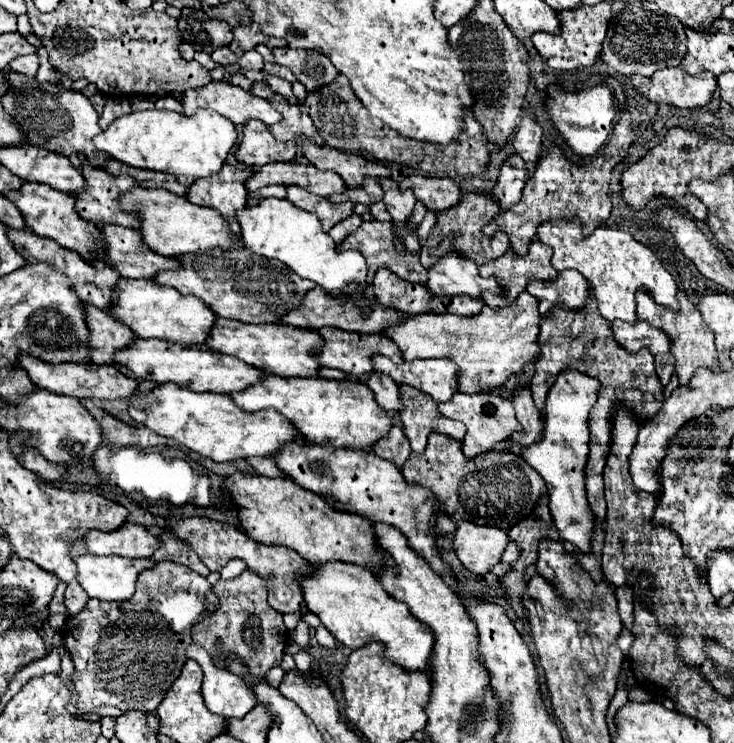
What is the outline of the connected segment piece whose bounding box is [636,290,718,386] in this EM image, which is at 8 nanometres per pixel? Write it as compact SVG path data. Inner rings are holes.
M678 290L676 294L678 300L678 312L672 312L672 308L660 308L660 304L656 304L648 292L636 292L636 302L638 302L638 316L646 322L650 322L656 328L662 328L664 332L670 334L672 338L672 354L676 356L676 374L680 378L680 384L686 386L694 374L696 368L706 366L714 372L718 372L718 356L716 356L716 348L714 348L714 332L704 324L700 310L696 308L696 304L690 302L688 294L684 290Z

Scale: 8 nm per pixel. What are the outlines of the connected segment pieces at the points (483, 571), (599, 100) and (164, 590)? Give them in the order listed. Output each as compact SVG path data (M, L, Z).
M458 522L456 526L456 556L472 574L484 578L492 566L502 560L502 554L510 542L508 534L496 526L478 526L472 522Z
M604 84L580 90L578 94L564 92L558 86L548 86L548 108L550 108L550 122L562 132L568 146L578 156L590 156L598 152L598 148L606 142L608 134L614 126L614 98L612 90Z
M162 560L156 564L156 568L140 572L136 580L136 592L130 600L102 602L90 598L86 608L80 614L70 616L62 628L64 646L70 652L76 666L72 682L78 696L78 710L92 712L96 706L116 706L120 710L154 712L164 694L168 692L168 688L172 686L172 682L176 680L176 676L180 676L180 670L186 662L184 648L192 642L190 638L192 624L202 620L208 612L216 608L218 600L206 576L200 576L188 566L170 560Z

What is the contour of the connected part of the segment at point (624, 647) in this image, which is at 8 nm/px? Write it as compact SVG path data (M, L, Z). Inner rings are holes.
M622 626L622 632L620 632L620 636L616 638L616 646L618 646L622 652L628 652L630 646L632 646L632 638L634 638L634 634L632 634L628 628Z

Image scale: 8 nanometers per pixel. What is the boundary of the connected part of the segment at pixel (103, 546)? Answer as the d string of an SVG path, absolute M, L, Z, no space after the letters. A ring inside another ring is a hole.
M124 522L116 532L92 530L84 536L90 554L98 556L126 556L126 558L148 558L160 546L158 538L150 534L144 526Z

